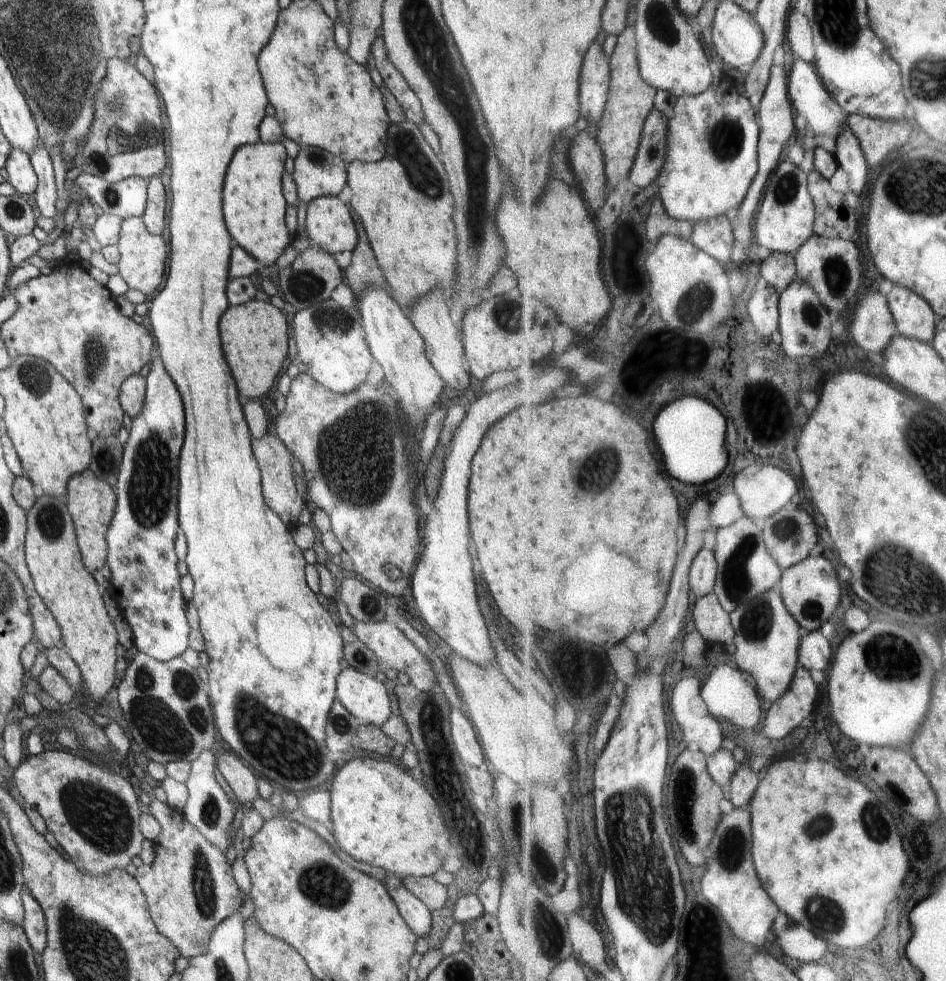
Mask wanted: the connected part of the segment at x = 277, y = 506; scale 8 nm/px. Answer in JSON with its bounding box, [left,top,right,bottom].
[252,432,305,530]

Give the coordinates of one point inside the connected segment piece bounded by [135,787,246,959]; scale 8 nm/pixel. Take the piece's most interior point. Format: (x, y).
(189, 888)

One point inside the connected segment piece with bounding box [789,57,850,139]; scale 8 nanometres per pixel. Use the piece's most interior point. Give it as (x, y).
(825, 115)

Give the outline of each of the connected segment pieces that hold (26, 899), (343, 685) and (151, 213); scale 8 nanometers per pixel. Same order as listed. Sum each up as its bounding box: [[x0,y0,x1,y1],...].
[[20,887,47,955],[337,667,392,726],[141,177,166,236]]

